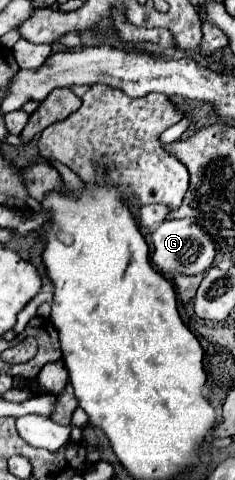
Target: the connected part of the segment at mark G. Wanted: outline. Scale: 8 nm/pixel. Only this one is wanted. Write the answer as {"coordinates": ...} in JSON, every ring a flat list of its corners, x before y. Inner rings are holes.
{"coordinates":[[191,218,165,220,151,234,151,240,153,240,153,264,161,274,165,274,169,278,173,274,201,274,201,272,209,270,209,266,215,258,215,248,209,240,209,236]]}

